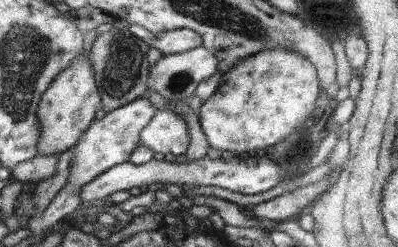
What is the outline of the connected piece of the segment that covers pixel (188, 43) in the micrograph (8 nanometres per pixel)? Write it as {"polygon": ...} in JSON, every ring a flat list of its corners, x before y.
{"polygon":[[132,25,129,31,139,42,147,43,150,47,159,49,163,56,183,53,202,45,201,35,191,31,191,29,175,29,159,36,155,36,155,34,151,34,151,32,137,25]]}

